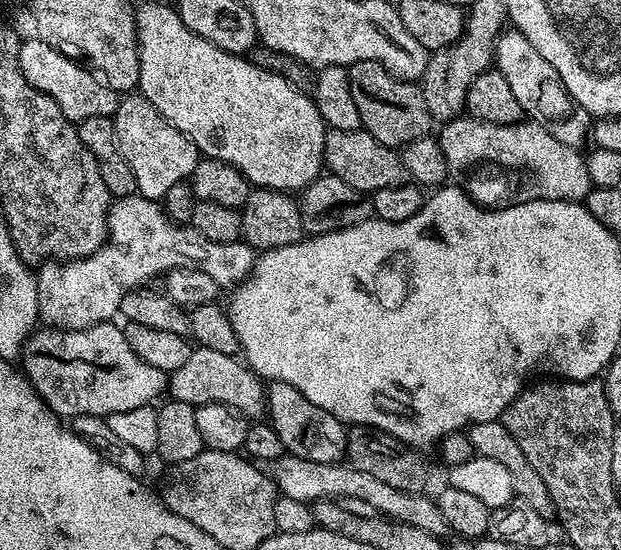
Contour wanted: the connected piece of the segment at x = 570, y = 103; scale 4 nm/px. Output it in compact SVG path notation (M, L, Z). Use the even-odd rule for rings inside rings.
M510 27L498 34L498 42L494 44L492 54L493 64L504 79L508 79L508 87L512 87L512 95L516 95L516 103L520 103L523 114L529 120L543 125L560 143L565 145L581 146L581 141L591 136L592 118L584 107L572 99L570 92L564 87L564 83L558 78L556 67L524 39L519 29Z

